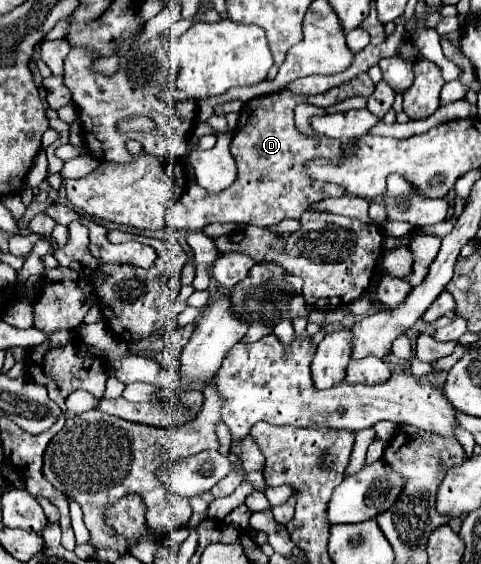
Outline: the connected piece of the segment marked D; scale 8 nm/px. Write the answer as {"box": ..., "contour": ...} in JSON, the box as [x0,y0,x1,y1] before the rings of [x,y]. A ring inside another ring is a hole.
{"box":[169,74,375,232],"contour":[[[359,74],[355,80],[351,80],[347,84],[335,86],[335,88],[323,92],[323,94],[309,96],[309,98],[295,96],[291,92],[275,92],[275,94],[257,96],[257,98],[245,102],[241,112],[239,112],[237,132],[235,132],[235,136],[231,140],[231,156],[235,158],[235,164],[237,164],[237,180],[229,188],[219,192],[219,194],[209,194],[209,192],[203,194],[203,188],[197,182],[191,182],[189,188],[185,190],[185,194],[179,198],[179,202],[169,210],[169,218],[171,218],[169,224],[173,228],[177,228],[177,230],[187,230],[187,232],[203,230],[207,224],[213,224],[213,222],[251,224],[251,226],[259,226],[259,228],[265,228],[265,230],[273,230],[285,218],[299,220],[301,213],[304,213],[313,202],[319,202],[319,200],[325,200],[325,198],[329,197],[343,196],[345,190],[341,190],[341,186],[329,186],[329,184],[313,186],[315,182],[309,182],[309,178],[305,178],[305,174],[301,170],[303,160],[309,160],[309,158],[337,158],[337,150],[341,148],[341,142],[335,140],[335,138],[329,138],[329,136],[321,136],[321,134],[315,134],[315,136],[301,134],[295,128],[295,122],[293,122],[293,108],[297,104],[301,104],[301,102],[309,102],[313,106],[327,108],[327,106],[333,106],[333,104],[337,104],[337,102],[341,102],[341,100],[345,100],[349,96],[365,96],[365,98],[369,98],[373,94],[373,90],[375,90],[375,84],[371,82],[371,78],[367,74]],[[285,164],[291,164],[291,166],[295,166],[295,170],[301,170],[301,172],[287,172]]]}

